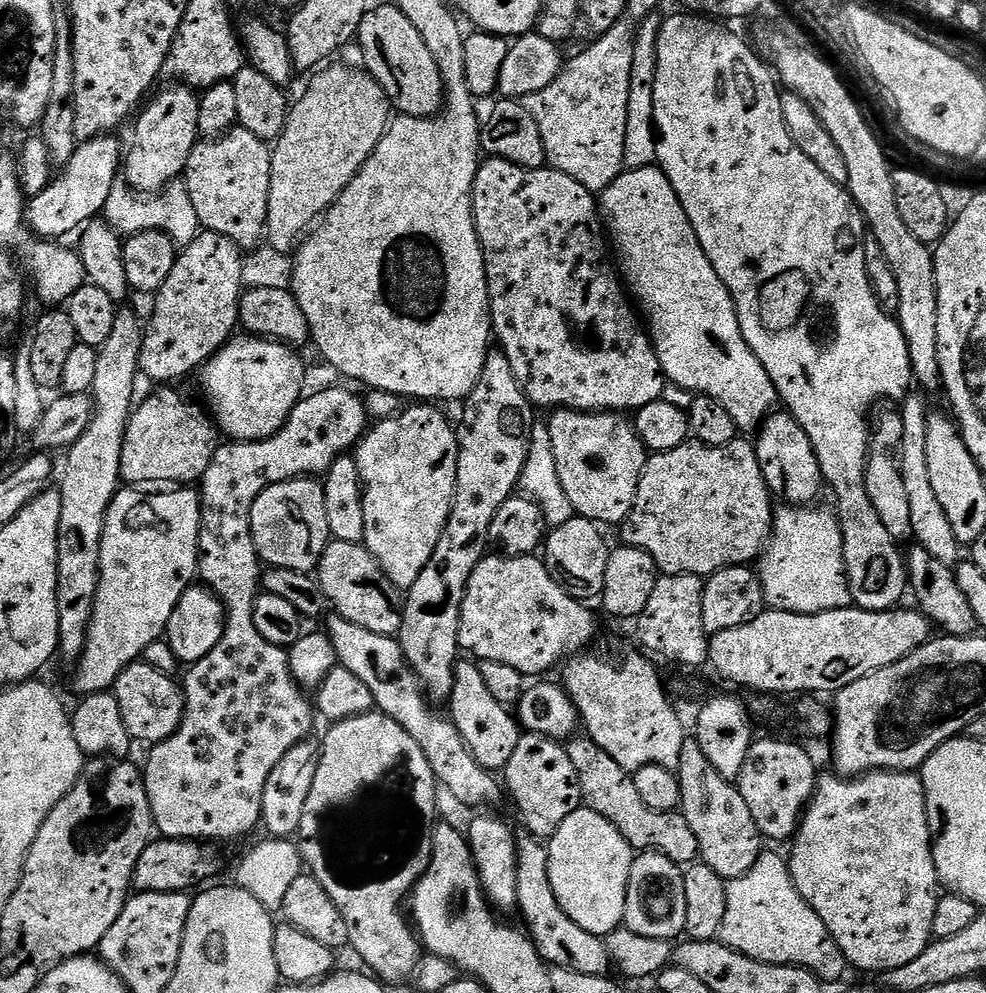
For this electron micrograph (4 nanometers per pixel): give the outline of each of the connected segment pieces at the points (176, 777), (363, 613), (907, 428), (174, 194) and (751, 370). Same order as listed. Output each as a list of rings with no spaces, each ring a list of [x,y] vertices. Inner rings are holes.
[[[324,388],[321,392],[314,393],[313,396],[308,394],[300,399],[294,406],[290,418],[285,422],[284,428],[275,432],[270,438],[266,438],[265,440],[221,443],[216,449],[210,466],[206,466],[206,474],[198,481],[201,550],[198,576],[206,585],[208,591],[213,592],[224,604],[224,633],[218,642],[218,646],[214,646],[214,650],[210,650],[210,654],[206,654],[206,658],[202,658],[198,663],[191,665],[185,671],[188,673],[185,674],[184,680],[182,679],[182,687],[184,689],[184,717],[180,723],[180,729],[170,739],[162,741],[161,744],[151,745],[149,752],[152,753],[149,754],[148,761],[142,764],[144,781],[146,782],[146,794],[150,798],[150,806],[152,807],[152,822],[155,831],[161,837],[170,840],[221,842],[220,840],[240,840],[243,836],[250,835],[255,828],[259,829],[264,814],[262,810],[262,794],[266,790],[266,782],[270,779],[270,774],[274,774],[274,766],[278,766],[278,762],[282,762],[282,758],[286,758],[288,751],[294,750],[294,746],[298,746],[298,742],[309,739],[313,735],[312,716],[314,717],[314,704],[310,699],[309,693],[301,688],[298,681],[292,677],[287,651],[279,648],[276,644],[266,642],[266,638],[262,638],[262,634],[258,634],[258,626],[254,626],[252,605],[255,604],[258,595],[258,580],[257,577],[256,580],[252,577],[254,549],[252,547],[252,531],[250,530],[250,514],[252,513],[254,502],[258,498],[258,494],[262,494],[262,490],[274,486],[278,482],[297,480],[300,476],[316,478],[321,474],[327,473],[328,467],[339,456],[343,456],[349,450],[355,449],[356,445],[363,440],[364,434],[368,431],[369,427],[368,408],[350,389]]]
[[[341,540],[329,542],[320,559],[318,579],[335,615],[354,622],[354,626],[374,630],[374,634],[396,636],[399,633],[404,617],[401,589],[388,581],[382,566],[378,566],[363,544]]]
[[[914,392],[904,398],[900,406],[900,413],[903,418],[903,434],[898,449],[900,453],[898,463],[905,483],[906,495],[909,497],[913,539],[919,547],[930,551],[930,554],[933,554],[938,562],[954,566],[960,558],[958,557],[960,545],[954,538],[954,530],[951,529],[946,514],[943,514],[938,498],[935,497],[931,487],[930,470],[927,469],[926,426],[928,425],[928,408],[924,406],[921,398]]]
[[[118,182],[114,190],[110,190],[110,198],[102,216],[111,228],[125,237],[146,230],[158,230],[166,233],[177,246],[190,243],[202,231],[198,213],[194,210],[194,202],[190,202],[188,189],[180,182],[169,184],[163,194],[141,194],[129,188],[127,183]]]
[[[658,166],[627,169],[621,172],[618,178],[614,178],[614,182],[610,182],[610,186],[606,186],[604,192],[599,193],[598,207],[600,209],[601,221],[606,229],[607,239],[614,249],[614,256],[618,261],[619,271],[622,273],[623,283],[630,289],[634,300],[634,295],[636,295],[637,301],[635,300],[635,303],[637,305],[640,303],[644,307],[645,313],[643,312],[643,315],[645,317],[648,315],[652,319],[652,328],[650,324],[652,345],[656,348],[658,362],[662,366],[665,377],[671,383],[673,380],[678,387],[692,392],[691,394],[709,396],[710,398],[714,398],[714,402],[722,402],[722,406],[726,406],[726,411],[730,414],[730,418],[734,418],[737,429],[741,433],[755,433],[777,407],[778,397],[776,387],[770,378],[770,374],[766,374],[766,366],[762,366],[762,362],[758,362],[758,358],[750,350],[746,338],[742,338],[742,330],[738,326],[738,314],[732,301],[732,295],[726,290],[722,278],[718,278],[718,274],[714,274],[714,266],[710,266],[710,258],[706,258],[706,250],[702,250],[702,242],[698,242],[698,234],[694,234],[694,226],[690,222],[690,218],[686,218],[686,210],[682,210],[682,202],[678,202],[678,194],[674,194],[674,186],[670,186],[666,174]]]

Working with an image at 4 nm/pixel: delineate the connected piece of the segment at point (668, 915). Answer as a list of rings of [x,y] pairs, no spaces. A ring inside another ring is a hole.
[[[641,852],[635,857],[630,866],[630,878],[626,890],[626,910],[624,911],[623,927],[634,934],[642,934],[642,938],[662,938],[675,941],[676,935],[681,935],[686,926],[686,886],[681,865],[670,862],[657,852]]]

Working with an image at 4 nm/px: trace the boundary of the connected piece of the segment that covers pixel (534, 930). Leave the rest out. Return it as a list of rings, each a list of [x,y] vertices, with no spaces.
[[[527,834],[519,837],[518,843],[518,902],[516,908],[524,919],[523,927],[538,950],[541,960],[552,968],[565,968],[587,976],[603,976],[609,971],[608,945],[601,937],[590,934],[578,926],[558,906],[554,898],[554,886],[550,886],[550,862],[547,847],[537,837]]]

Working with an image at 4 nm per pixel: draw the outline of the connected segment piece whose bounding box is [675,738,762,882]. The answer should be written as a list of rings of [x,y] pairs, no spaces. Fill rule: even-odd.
[[[695,738],[685,739],[675,774],[682,786],[679,811],[686,822],[690,822],[694,838],[698,838],[699,859],[725,882],[746,874],[750,866],[758,862],[762,837],[758,826],[754,826],[754,818],[739,787],[733,781],[722,778],[722,774],[710,766],[706,754],[702,754],[702,746],[698,746]]]

